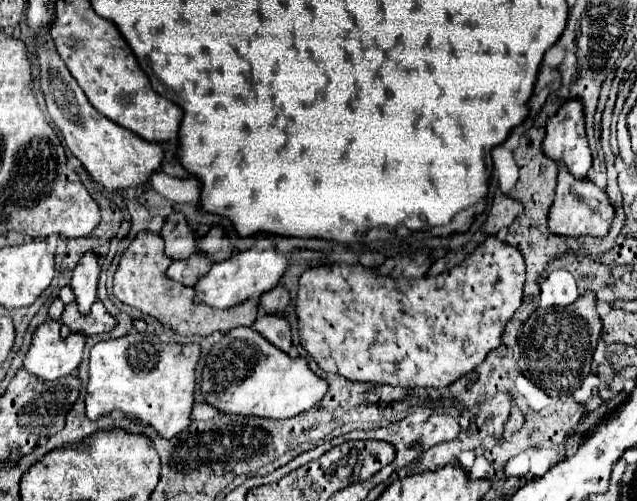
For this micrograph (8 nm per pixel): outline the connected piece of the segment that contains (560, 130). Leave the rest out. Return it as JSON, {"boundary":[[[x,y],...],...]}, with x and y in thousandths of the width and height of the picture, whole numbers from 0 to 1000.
{"boundary":[[[893,200],[859,240],[852,303],[881,323],[903,355],[922,355],[928,335],[928,299],[918,267],[918,232],[909,200]]]}

